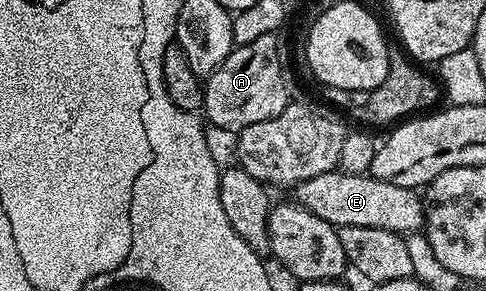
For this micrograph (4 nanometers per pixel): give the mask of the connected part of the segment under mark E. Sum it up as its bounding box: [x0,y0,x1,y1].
[293,169,425,237]

